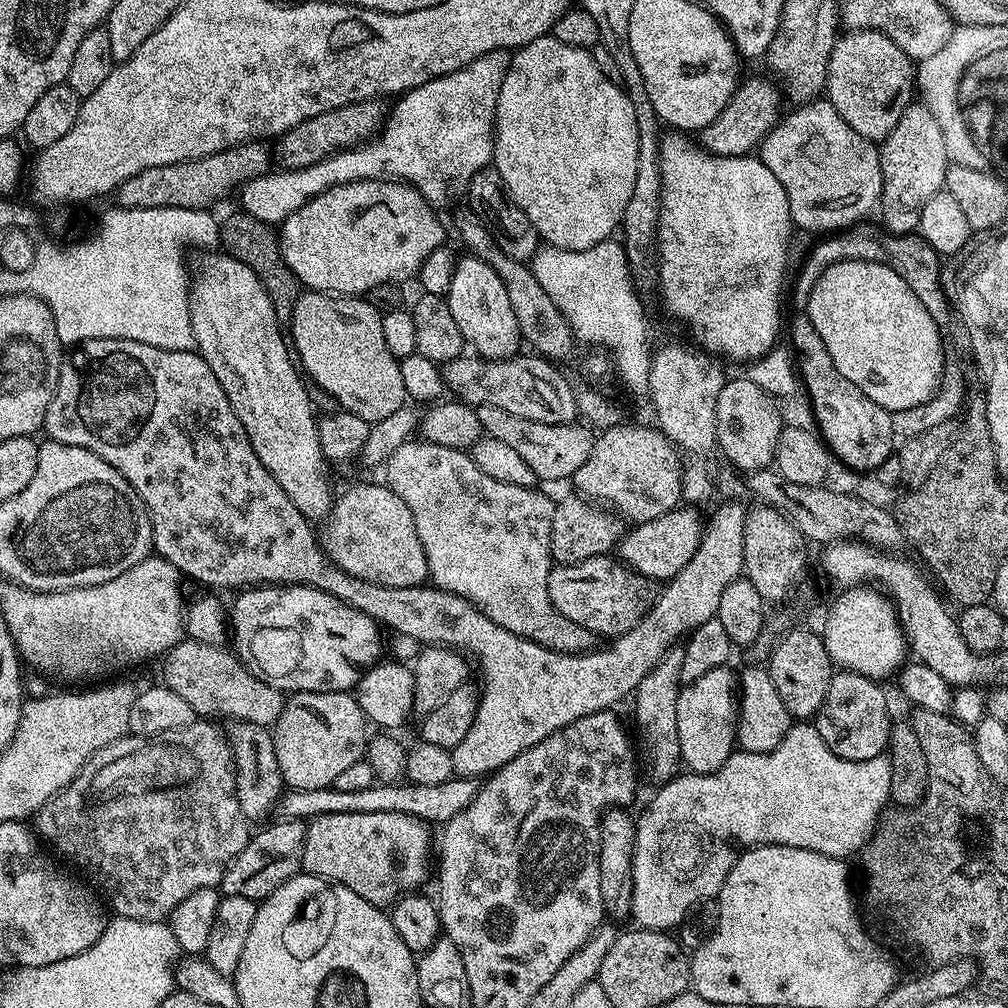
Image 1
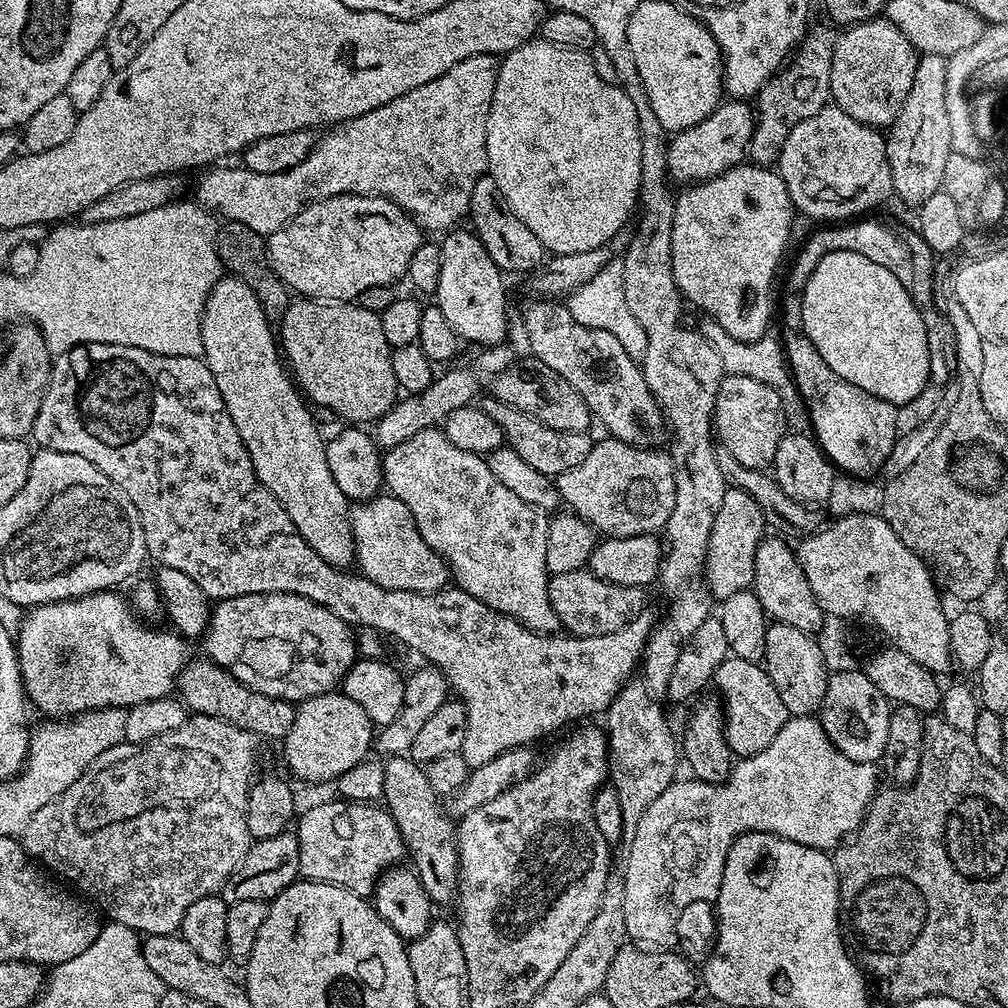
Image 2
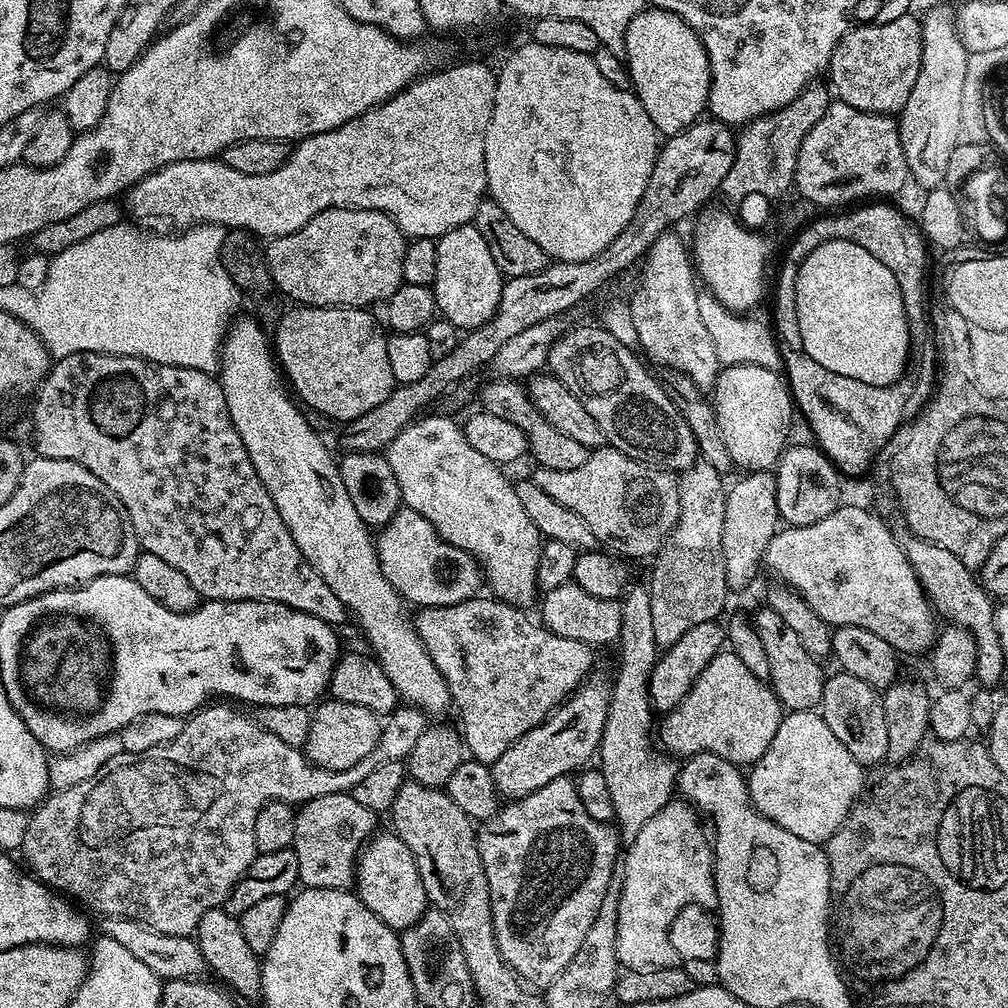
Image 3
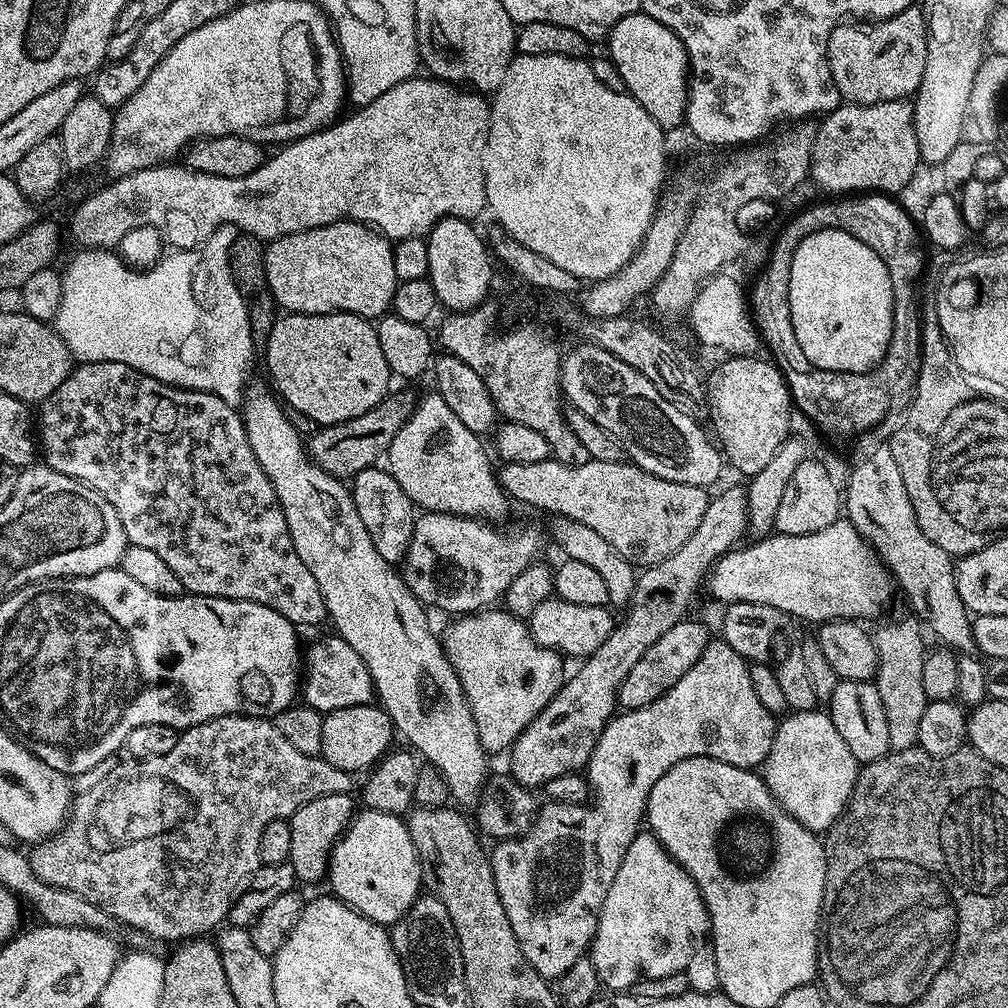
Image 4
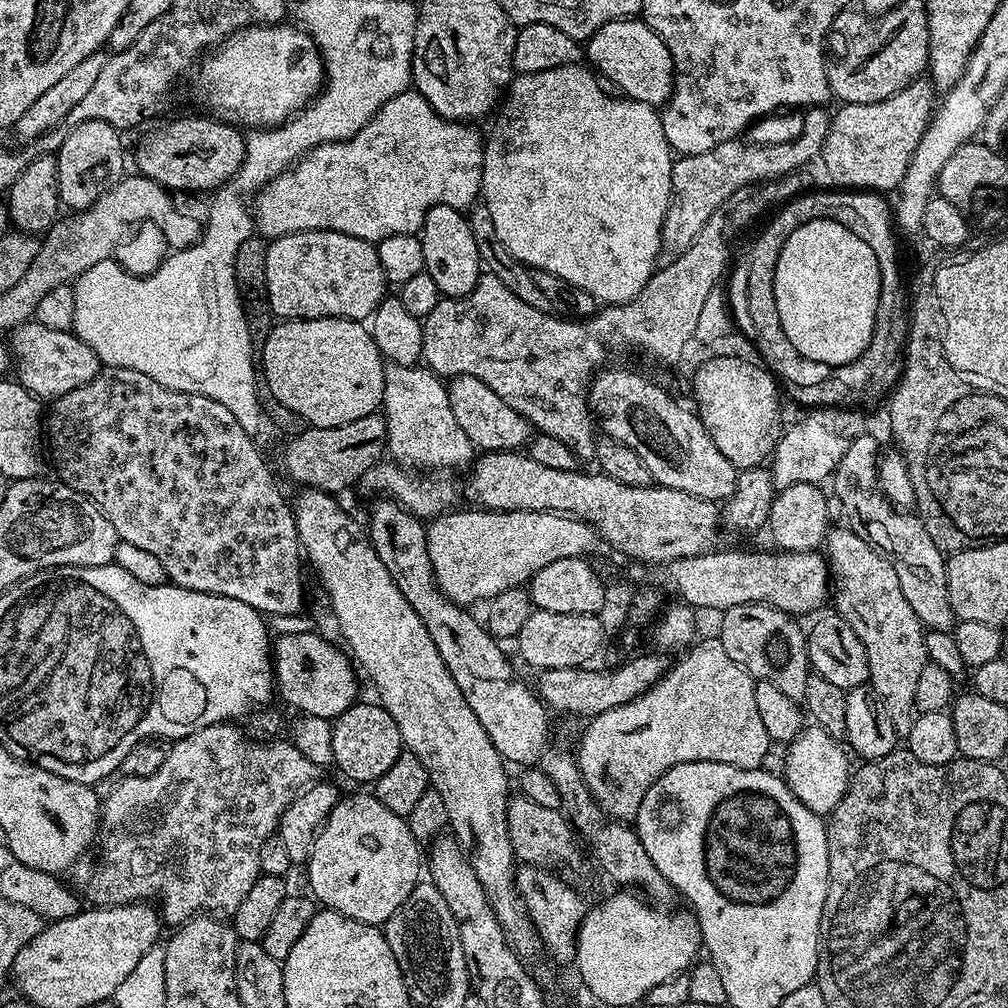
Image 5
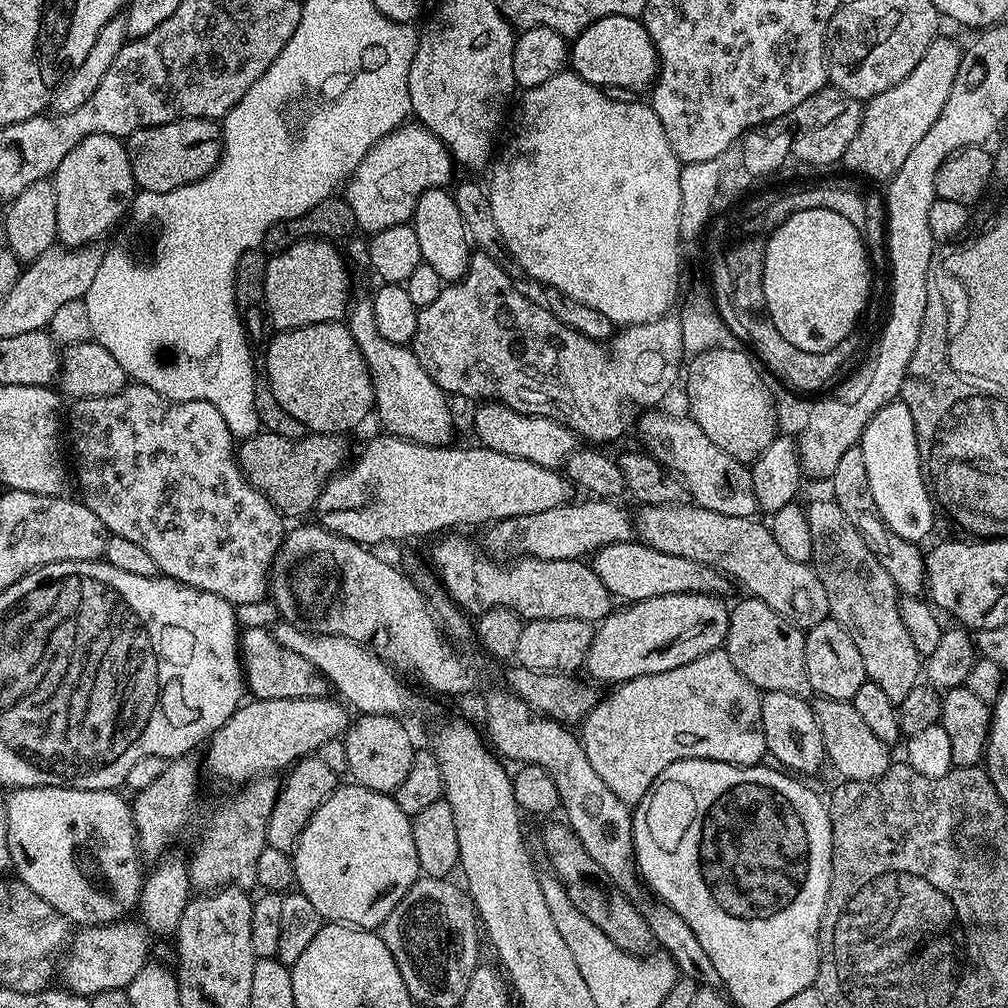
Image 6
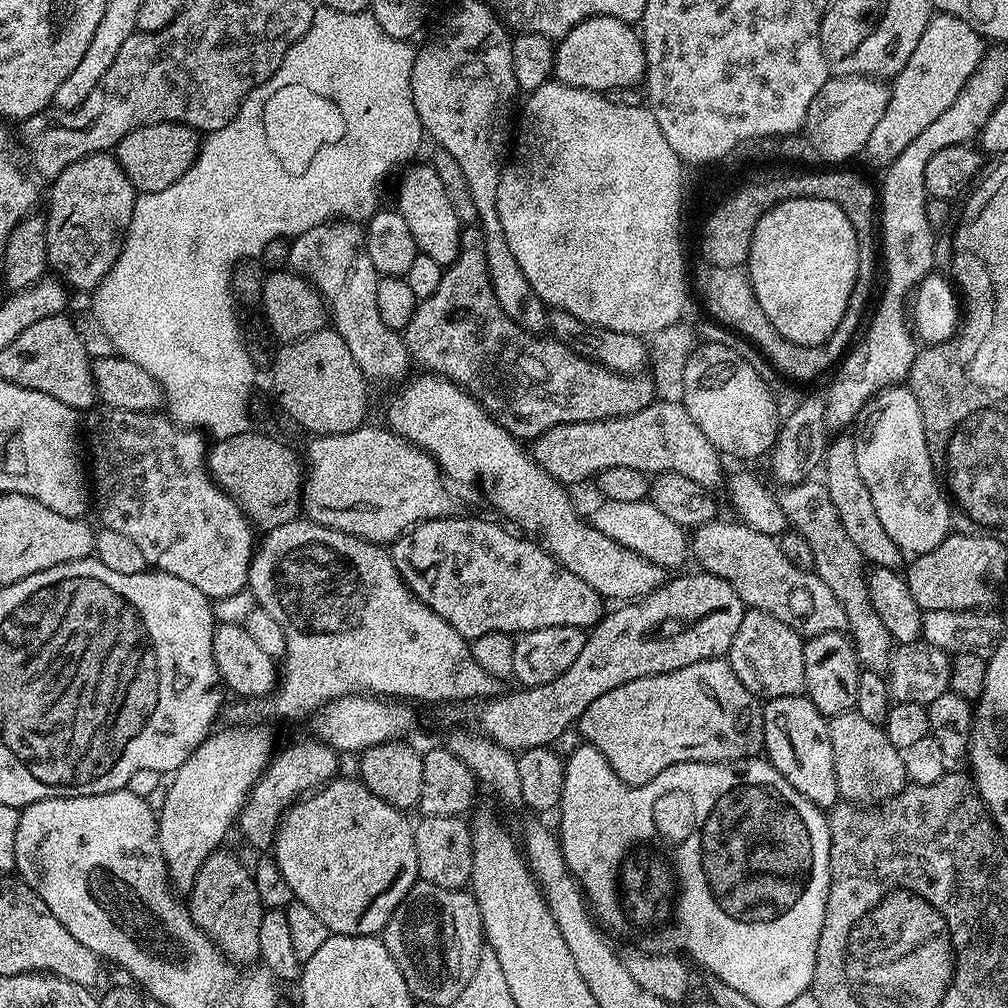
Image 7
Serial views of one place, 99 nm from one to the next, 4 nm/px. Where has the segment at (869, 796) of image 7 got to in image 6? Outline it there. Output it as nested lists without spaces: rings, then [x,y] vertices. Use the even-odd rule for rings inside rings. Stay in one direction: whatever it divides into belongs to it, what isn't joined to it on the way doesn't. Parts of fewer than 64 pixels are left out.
[[[821,696],[811,701],[812,713],[816,715],[818,730],[822,730],[822,742],[824,743],[824,755],[827,763],[832,764],[834,771],[844,780],[873,780],[878,778],[888,769],[890,763],[889,745],[884,744],[878,738],[874,738],[873,732],[867,728],[866,721],[859,716],[858,710],[847,700],[835,700]]]

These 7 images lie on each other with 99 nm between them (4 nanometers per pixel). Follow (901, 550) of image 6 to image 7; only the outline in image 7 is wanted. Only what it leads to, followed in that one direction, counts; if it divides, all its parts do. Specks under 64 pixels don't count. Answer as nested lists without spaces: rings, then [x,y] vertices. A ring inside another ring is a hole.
[[[840,434],[837,436],[840,437],[837,440],[835,437],[829,443],[822,461],[822,473],[824,472],[822,483],[830,494],[830,502],[834,502],[834,507],[838,510],[838,518],[842,518],[842,526],[846,526],[846,534],[850,534],[854,546],[858,546],[865,561],[871,562],[878,568],[899,569],[900,558],[902,558],[901,548],[882,528],[874,510],[874,502],[871,501],[870,491],[859,476],[855,435]]]

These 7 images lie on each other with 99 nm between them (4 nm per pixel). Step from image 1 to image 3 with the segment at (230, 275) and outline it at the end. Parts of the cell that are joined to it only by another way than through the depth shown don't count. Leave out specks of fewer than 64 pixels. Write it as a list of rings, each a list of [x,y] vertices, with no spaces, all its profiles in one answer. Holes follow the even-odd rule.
[[[255,319],[240,320],[233,328],[229,327],[225,331],[220,345],[218,379],[234,430],[238,430],[238,438],[242,438],[242,446],[246,446],[246,454],[250,454],[250,462],[254,462],[254,470],[258,478],[262,478],[262,486],[266,486],[270,498],[274,498],[278,514],[282,514],[282,522],[286,522],[303,563],[309,564],[322,577],[326,586],[330,586],[330,590],[338,594],[351,619],[353,616],[360,623],[360,628],[364,631],[369,646],[372,647],[371,655],[379,660],[382,670],[386,672],[386,678],[394,682],[397,697],[405,705],[419,708],[429,717],[446,711],[450,708],[448,684],[442,678],[438,666],[434,666],[430,654],[424,648],[424,643],[418,638],[413,621],[404,620],[405,605],[382,574],[373,537],[371,535],[368,537],[369,525],[364,524],[362,518],[358,518],[358,510],[354,502],[350,502],[346,486],[342,486],[337,461],[334,456],[332,460],[323,438],[316,436],[315,430],[308,425],[307,418],[303,416],[305,413],[301,405],[290,395],[282,379],[269,333],[261,328]]]

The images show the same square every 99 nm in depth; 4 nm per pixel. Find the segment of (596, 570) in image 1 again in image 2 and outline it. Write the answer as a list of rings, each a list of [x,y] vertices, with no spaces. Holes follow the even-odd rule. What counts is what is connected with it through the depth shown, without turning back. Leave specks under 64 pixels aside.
[[[587,570],[558,574],[548,581],[550,606],[558,614],[561,629],[574,636],[601,636],[622,630],[622,626],[645,611],[644,594],[644,588],[611,584]]]

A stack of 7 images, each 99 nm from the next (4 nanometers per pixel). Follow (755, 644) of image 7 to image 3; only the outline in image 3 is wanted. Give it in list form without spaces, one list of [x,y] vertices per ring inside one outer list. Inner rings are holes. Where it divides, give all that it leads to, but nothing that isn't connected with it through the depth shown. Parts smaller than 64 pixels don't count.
[[[767,606],[754,616],[754,623],[758,630],[758,638],[762,638],[762,650],[766,650],[766,658],[770,658],[770,687],[775,692],[781,705],[788,712],[807,712],[815,709],[824,693],[826,672],[820,669],[821,661],[811,656],[802,646],[802,641],[774,610]]]

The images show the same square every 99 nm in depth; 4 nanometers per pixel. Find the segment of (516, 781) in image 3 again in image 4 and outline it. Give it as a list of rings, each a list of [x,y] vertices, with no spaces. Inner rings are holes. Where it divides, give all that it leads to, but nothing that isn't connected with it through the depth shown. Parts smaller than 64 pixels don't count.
[[[743,487],[740,488],[728,488],[725,492],[720,492],[717,496],[713,495],[711,499],[709,499],[708,505],[706,506],[706,514],[702,514],[702,522],[698,524],[698,530],[694,530],[694,534],[690,536],[682,544],[682,546],[678,546],[678,550],[674,550],[674,554],[670,554],[664,559],[662,562],[658,562],[657,564],[649,564],[647,567],[643,569],[637,575],[636,585],[634,586],[634,594],[632,595],[632,603],[627,605],[626,611],[628,612],[624,616],[624,621],[617,623],[615,627],[612,629],[612,633],[610,634],[610,638],[606,638],[606,642],[602,642],[602,646],[598,646],[598,650],[594,650],[594,654],[590,654],[589,656],[583,657],[580,669],[577,670],[576,673],[569,675],[563,686],[558,690],[558,694],[555,696],[552,701],[549,702],[546,707],[542,709],[540,713],[534,718],[534,722],[530,722],[530,726],[526,726],[526,730],[520,736],[515,737],[511,741],[510,744],[510,757],[512,756],[512,769],[510,769],[510,775],[513,780],[519,782],[520,785],[534,790],[535,787],[540,785],[546,786],[550,780],[550,778],[558,778],[560,775],[566,775],[568,773],[575,773],[577,770],[583,769],[585,765],[587,765],[588,760],[592,756],[592,751],[594,750],[594,746],[598,742],[598,738],[602,734],[602,730],[608,725],[608,721],[612,719],[614,713],[617,711],[618,705],[616,702],[616,695],[618,694],[618,690],[620,689],[620,683],[626,678],[626,674],[630,674],[630,670],[634,667],[634,662],[638,662],[638,658],[642,658],[642,654],[646,654],[646,650],[650,646],[654,646],[654,642],[658,642],[658,638],[662,638],[662,634],[666,634],[666,630],[670,630],[670,626],[674,626],[680,620],[685,619],[689,615],[688,606],[692,602],[692,598],[696,594],[696,590],[701,588],[701,586],[705,583],[706,577],[712,567],[713,564],[716,563],[720,557],[725,556],[727,552],[733,551],[741,543],[740,539],[743,538],[744,532],[747,533],[749,531],[748,527],[748,494],[747,491]]]

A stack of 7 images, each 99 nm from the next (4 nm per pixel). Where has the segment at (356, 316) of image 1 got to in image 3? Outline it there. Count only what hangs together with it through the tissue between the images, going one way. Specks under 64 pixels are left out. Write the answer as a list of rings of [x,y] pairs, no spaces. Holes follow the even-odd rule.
[[[292,306],[289,312],[287,309],[281,315],[280,323],[274,329],[274,355],[283,375],[290,381],[291,391],[305,409],[313,408],[332,420],[347,422],[362,418],[362,414],[374,410],[374,406],[391,394],[394,381],[390,374],[390,358],[386,354],[388,336],[381,321],[377,317],[376,321],[370,313],[363,308]]]

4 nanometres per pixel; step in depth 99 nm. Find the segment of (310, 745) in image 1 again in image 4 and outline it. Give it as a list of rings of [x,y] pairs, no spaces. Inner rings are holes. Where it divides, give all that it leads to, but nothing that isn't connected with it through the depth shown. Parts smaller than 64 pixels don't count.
[[[375,703],[346,706],[342,710],[334,710],[323,717],[321,724],[322,738],[319,755],[326,762],[330,762],[330,766],[338,766],[338,770],[358,774],[362,768],[371,769],[393,747],[392,719]]]

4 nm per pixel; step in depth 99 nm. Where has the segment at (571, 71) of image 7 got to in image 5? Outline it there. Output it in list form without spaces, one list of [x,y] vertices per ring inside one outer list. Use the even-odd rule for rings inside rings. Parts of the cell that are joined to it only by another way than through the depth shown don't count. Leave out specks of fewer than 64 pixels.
[[[629,18],[606,22],[606,26],[588,37],[586,60],[599,75],[610,78],[610,82],[618,82],[621,93],[627,99],[663,106],[672,96],[672,55],[666,42],[662,42],[662,38],[658,38],[658,34],[654,34],[654,30],[650,30],[650,26],[644,23],[643,19]]]

